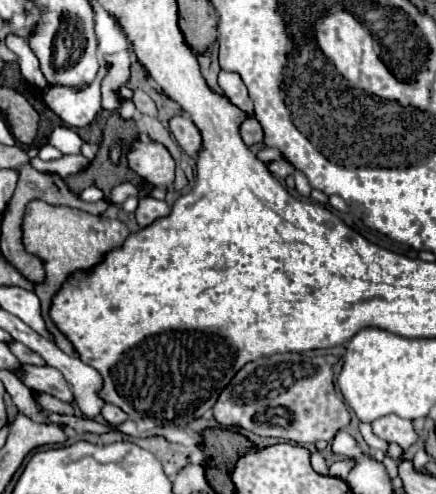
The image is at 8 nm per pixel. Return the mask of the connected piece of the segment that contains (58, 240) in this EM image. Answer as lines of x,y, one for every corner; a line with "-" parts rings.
44,200
28,202
24,222
22,222
22,244
28,254
38,256
44,264
46,280
42,284
34,286
34,294
40,298
46,328
54,336
54,342
58,344
58,348
62,352
66,352
70,356
78,356
74,352
72,344
58,332
58,328
52,324
52,320
48,316
48,308
50,308
50,300
52,300
54,292
58,292
58,288
62,286
66,276
70,276
76,270
86,270
86,268
92,268
94,264
98,264
102,260
102,256
106,252
110,252
112,248
118,248
128,234
130,234
130,230
126,228
124,222
120,222
118,219
95,216
88,212
82,212
82,210
76,210
76,208
68,208
68,206
50,206

